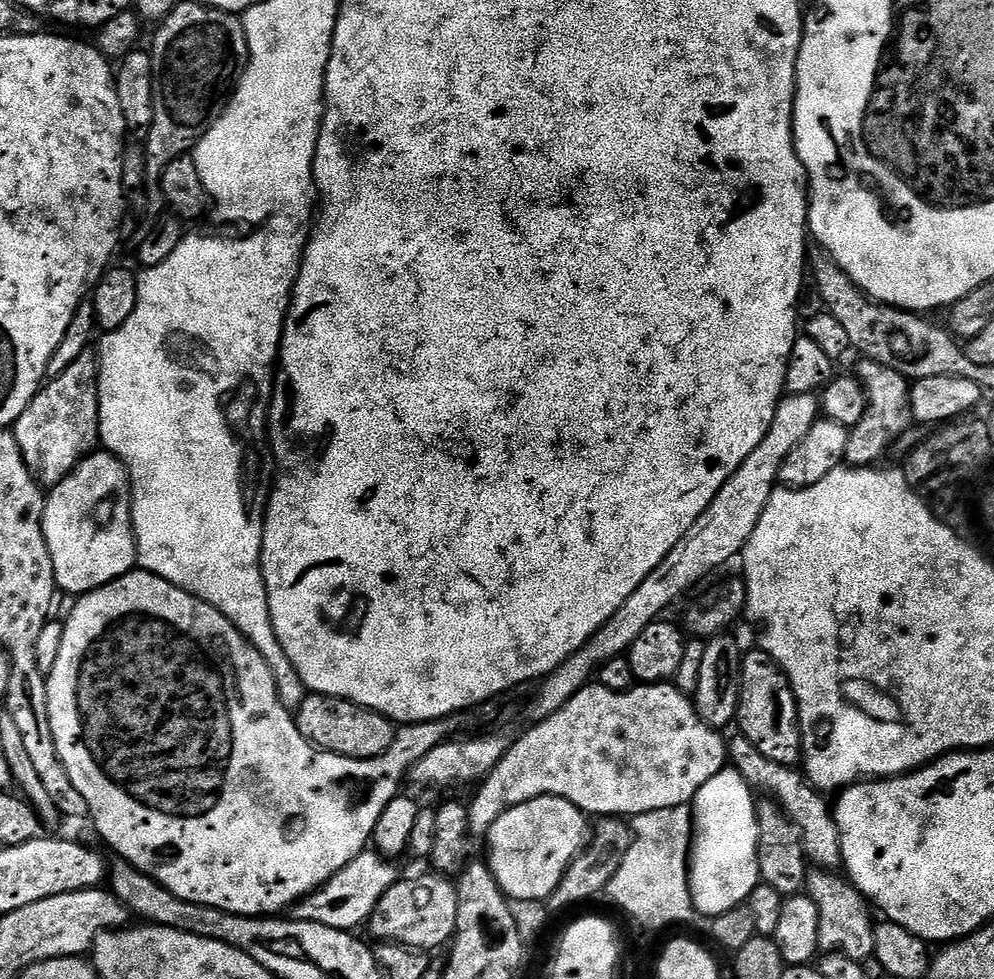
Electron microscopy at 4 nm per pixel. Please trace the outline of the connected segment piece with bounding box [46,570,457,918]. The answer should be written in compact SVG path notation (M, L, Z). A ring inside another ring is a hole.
M133 570L98 590L86 593L73 604L76 605L68 620L63 621L64 633L62 646L58 649L58 662L54 662L54 670L46 676L50 734L54 734L58 758L70 782L74 782L74 790L86 798L88 816L97 834L117 852L115 855L135 866L139 872L145 872L160 887L170 890L170 894L186 902L214 906L239 916L272 918L283 913L280 912L283 908L284 911L291 909L293 904L305 896L311 896L327 880L334 878L342 866L354 862L354 858L364 853L374 834L374 826L378 826L378 818L382 818L382 810L390 806L395 796L401 795L400 783L404 776L406 780L411 773L412 765L455 733L452 732L456 728L455 719L427 720L421 724L397 727L390 750L378 758L355 760L333 752L322 752L309 740L302 738L293 713L282 706L276 679L270 666L266 666L266 658L262 658L255 646L205 600L190 595L153 572Z

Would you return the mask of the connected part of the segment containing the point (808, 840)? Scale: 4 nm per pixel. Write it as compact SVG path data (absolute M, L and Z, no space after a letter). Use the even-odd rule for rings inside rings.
M736 734L736 737L730 740L728 754L731 767L742 774L748 787L757 793L764 792L760 794L769 800L776 801L788 819L794 822L794 826L798 828L802 836L804 852L808 855L809 861L820 870L839 869L843 865L844 855L833 809L824 801L827 799L808 783L803 771L774 762L766 758L766 754L758 754L756 747L742 734Z

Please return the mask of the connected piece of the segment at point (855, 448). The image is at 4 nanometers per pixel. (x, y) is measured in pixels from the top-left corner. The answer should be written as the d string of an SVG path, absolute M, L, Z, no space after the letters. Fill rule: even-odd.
M861 359L854 370L854 376L864 390L864 413L862 418L848 433L845 461L854 468L866 468L879 465L880 459L899 441L902 432L909 431L913 423L912 412L908 408L909 381L902 374L890 370L873 360ZM876 388L880 388L880 400L884 404L896 404L896 428L892 428L892 416L888 412L880 413L876 409Z

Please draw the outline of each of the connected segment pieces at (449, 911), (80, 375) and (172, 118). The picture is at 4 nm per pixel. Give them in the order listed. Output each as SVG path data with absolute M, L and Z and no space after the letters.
M431 874L432 876L416 876L413 880L397 879L386 894L378 902L372 919L368 921L367 931L372 931L373 941L404 944L408 948L419 948L425 954L432 954L435 948L440 948L449 943L456 935L456 923L458 922L458 894L456 885L447 876Z
M95 351L83 352L62 374L51 377L14 425L18 450L30 474L45 489L61 484L100 444L100 365Z
M203 2L177 3L176 9L159 21L152 40L152 81L154 82L154 122L146 133L146 160L149 165L163 166L191 153L210 126L224 113L242 68L242 58L248 55L248 39L239 15L207 8Z

